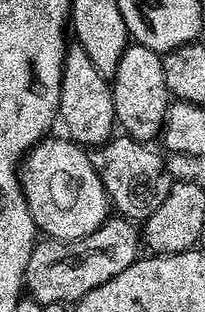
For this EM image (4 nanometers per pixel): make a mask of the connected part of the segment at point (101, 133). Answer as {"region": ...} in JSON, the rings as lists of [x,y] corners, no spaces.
{"region":[[[73,45],[64,56],[64,75],[60,85],[60,109],[58,114],[62,122],[64,118],[64,126],[68,129],[66,131],[67,137],[83,148],[95,148],[104,145],[109,138],[113,137],[118,126],[116,113],[114,112],[114,96],[112,95],[109,79],[104,78],[102,72],[98,72],[98,68],[94,68],[94,64],[90,64],[90,56],[78,45]]]}

